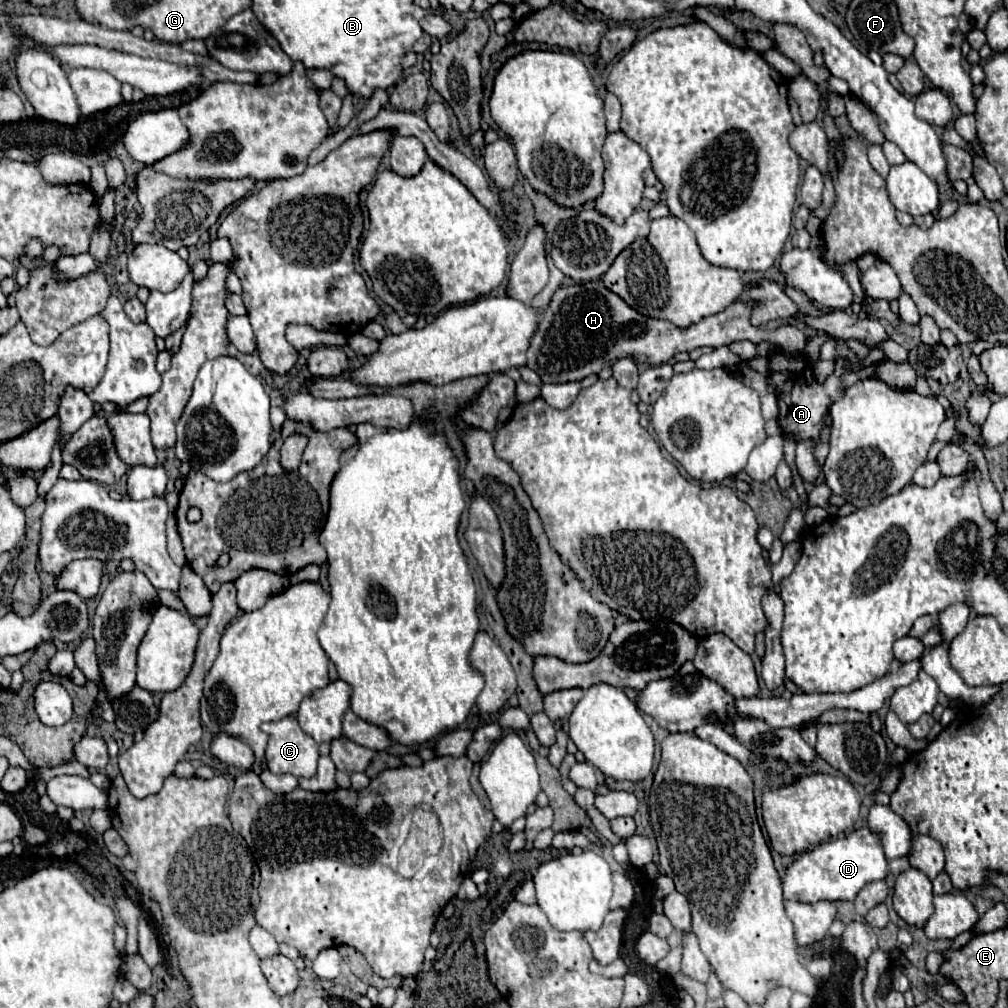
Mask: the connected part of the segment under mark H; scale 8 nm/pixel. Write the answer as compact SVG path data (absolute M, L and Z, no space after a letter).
M581 281L561 287L553 295L527 349L527 367L533 369L543 379L543 383L569 383L599 373L603 367L611 367L623 357L631 357L637 363L663 365L681 351L689 353L697 347L717 349L743 339L753 343L774 343L785 354L803 353L807 341L800 329L788 323L765 334L763 329L757 329L749 323L751 309L753 303L731 303L725 311L681 329L667 319L651 319L637 313L599 281Z

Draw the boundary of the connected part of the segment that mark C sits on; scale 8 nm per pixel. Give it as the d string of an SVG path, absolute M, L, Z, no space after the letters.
M295 715L283 717L267 727L269 743L265 749L267 767L273 773L291 773L295 777L313 777L317 773L317 743L305 735Z

